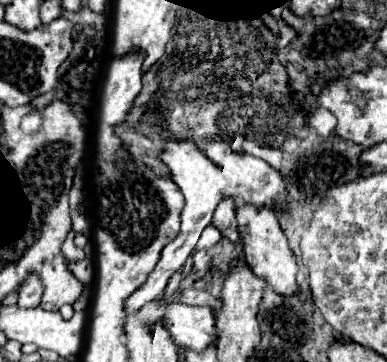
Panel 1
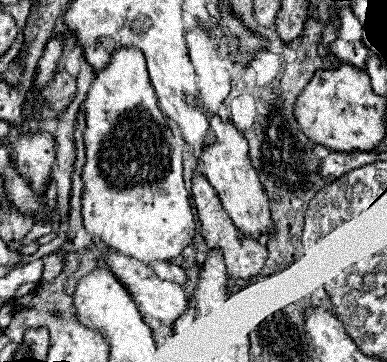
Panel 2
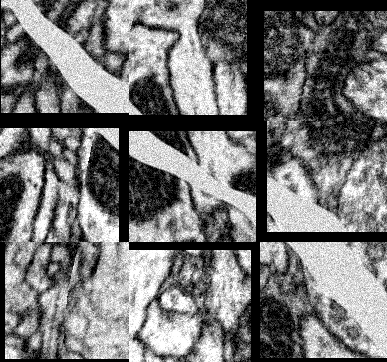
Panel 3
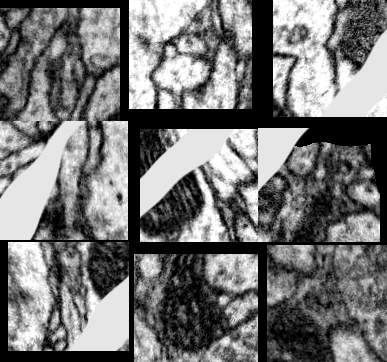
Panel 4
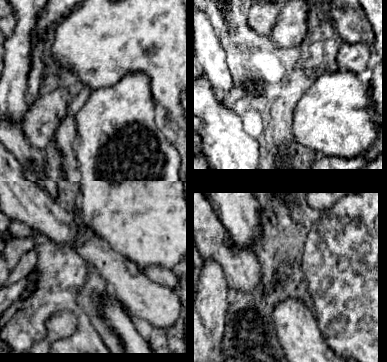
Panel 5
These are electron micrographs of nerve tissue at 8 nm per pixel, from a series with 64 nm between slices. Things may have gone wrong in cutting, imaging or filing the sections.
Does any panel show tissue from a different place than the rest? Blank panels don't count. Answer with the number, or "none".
none

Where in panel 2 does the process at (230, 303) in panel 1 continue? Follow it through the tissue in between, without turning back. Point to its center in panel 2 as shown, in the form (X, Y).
(245, 258)

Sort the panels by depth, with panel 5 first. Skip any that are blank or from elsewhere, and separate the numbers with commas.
5, 2, 4, 3, 1

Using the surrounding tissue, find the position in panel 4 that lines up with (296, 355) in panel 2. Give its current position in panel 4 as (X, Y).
(309, 355)

